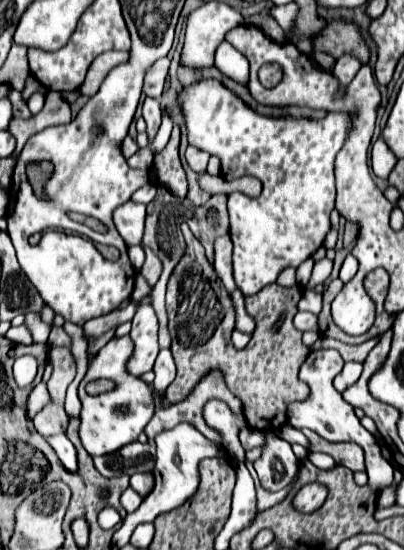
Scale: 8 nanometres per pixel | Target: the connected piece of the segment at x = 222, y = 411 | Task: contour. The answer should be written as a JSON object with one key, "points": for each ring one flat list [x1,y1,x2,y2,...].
{"points":[[207,402,205,408,203,408,203,416,205,416,205,422,211,428,221,430,223,446,231,452,233,462,237,462,237,466,243,464,245,450,243,450,243,446,239,444,239,438,237,438,239,430,245,426,243,416,233,416,223,402]]}

